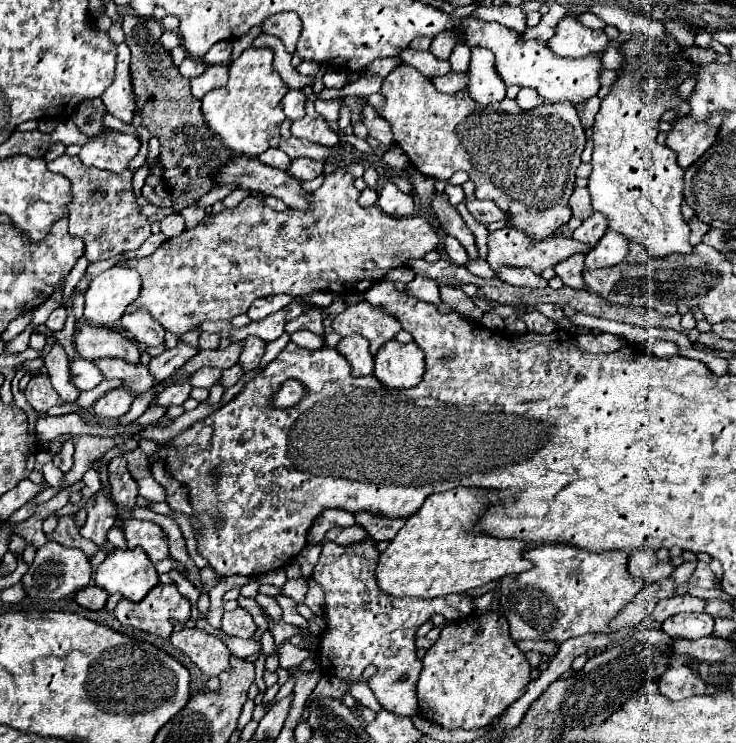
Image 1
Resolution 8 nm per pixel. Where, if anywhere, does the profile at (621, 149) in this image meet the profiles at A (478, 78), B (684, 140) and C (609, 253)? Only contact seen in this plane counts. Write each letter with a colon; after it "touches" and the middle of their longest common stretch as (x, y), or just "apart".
A: apart
B: touches (676, 156)
C: touches (619, 234)

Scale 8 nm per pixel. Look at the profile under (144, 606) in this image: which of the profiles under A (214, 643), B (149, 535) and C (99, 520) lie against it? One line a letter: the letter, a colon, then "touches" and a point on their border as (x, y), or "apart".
A: touches (172, 625)
B: apart
C: apart

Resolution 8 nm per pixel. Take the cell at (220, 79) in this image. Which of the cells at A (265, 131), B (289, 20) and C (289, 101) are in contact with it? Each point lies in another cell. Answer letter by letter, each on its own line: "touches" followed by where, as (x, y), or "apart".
A: touches (218, 86)
B: apart
C: apart

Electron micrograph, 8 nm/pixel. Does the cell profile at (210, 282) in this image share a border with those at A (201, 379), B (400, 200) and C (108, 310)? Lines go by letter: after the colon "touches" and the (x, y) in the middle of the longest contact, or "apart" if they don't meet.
A: apart
B: touches (394, 216)
C: touches (140, 286)

